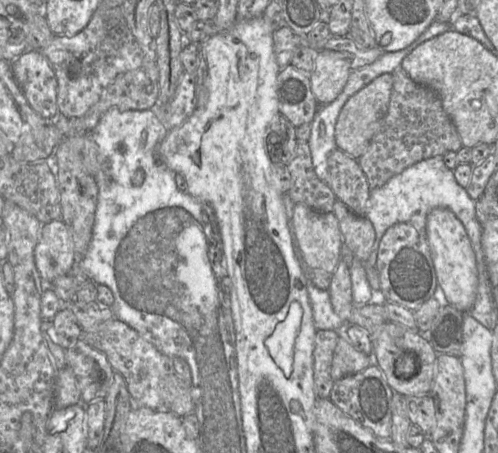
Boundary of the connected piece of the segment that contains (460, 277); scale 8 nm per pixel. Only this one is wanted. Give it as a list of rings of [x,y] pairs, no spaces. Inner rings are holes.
[[[437,207],[427,215],[425,238],[430,248],[438,285],[443,289],[447,301],[457,309],[469,312],[477,295],[478,272],[475,253],[464,225],[452,211]]]

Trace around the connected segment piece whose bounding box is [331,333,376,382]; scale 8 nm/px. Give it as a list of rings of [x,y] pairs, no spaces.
[[[341,333],[332,360],[332,379],[336,382],[347,375],[361,372],[372,364],[376,364],[373,357],[355,349]]]

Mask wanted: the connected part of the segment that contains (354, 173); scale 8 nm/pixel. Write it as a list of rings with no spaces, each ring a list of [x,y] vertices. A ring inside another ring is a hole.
[[[336,148],[328,157],[329,186],[337,199],[357,215],[365,216],[370,188],[358,161]]]

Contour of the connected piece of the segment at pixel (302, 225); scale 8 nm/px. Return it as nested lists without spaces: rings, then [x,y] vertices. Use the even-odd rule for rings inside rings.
[[[298,203],[294,206],[292,225],[296,251],[301,253],[306,266],[310,270],[318,269],[332,275],[341,260],[343,242],[334,212],[323,213]]]

